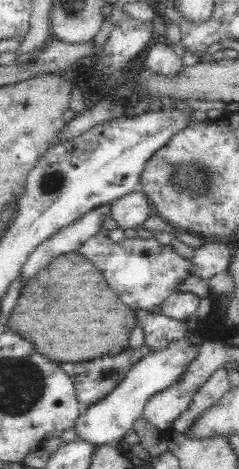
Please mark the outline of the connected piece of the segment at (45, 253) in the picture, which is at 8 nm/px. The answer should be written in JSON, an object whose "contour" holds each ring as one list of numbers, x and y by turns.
{"contour":[[109,203,97,207,41,242,20,270,20,276,18,276,21,285,20,290,27,285,27,282,35,274,48,266,54,258,62,254,79,251,79,246,102,228,102,216,108,214,108,210,110,210]]}

